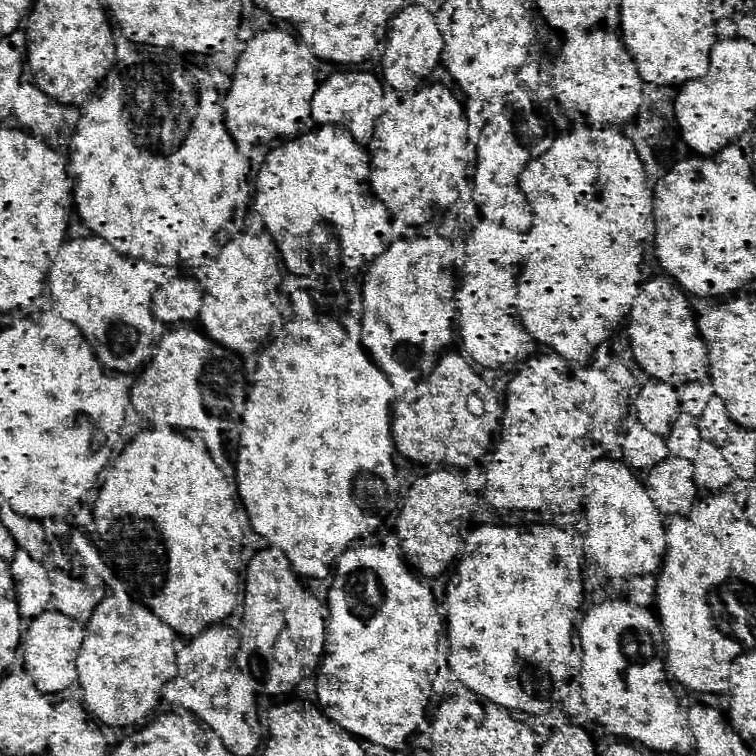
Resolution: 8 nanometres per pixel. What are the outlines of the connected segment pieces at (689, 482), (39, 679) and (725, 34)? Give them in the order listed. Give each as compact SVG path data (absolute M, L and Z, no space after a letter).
M668 455L651 466L651 472L649 472L647 480L645 480L645 486L647 486L651 502L655 504L655 508L661 514L683 514L683 516L687 516L691 512L698 492L706 489L702 486L697 488L694 483L693 462L695 460L696 458L690 461L679 456Z
M47 608L43 610L39 616L33 618L29 632L27 632L27 644L25 644L25 654L23 654L23 662L27 666L27 674L31 676L33 684L41 690L41 692L59 692L63 688L69 688L75 678L77 678L77 670L75 670L75 656L81 648L81 640L83 640L83 624L75 622L73 618Z
M723 18L723 20L719 20L719 22L715 24L715 30L717 30L717 36L719 36L719 38L729 38L729 36L735 34L735 24L733 24L731 20Z

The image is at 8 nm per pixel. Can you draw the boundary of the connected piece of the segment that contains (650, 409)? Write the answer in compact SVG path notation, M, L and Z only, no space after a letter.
M650 379L641 394L633 402L637 420L657 436L669 438L673 422L681 414L679 388L673 384L663 384L661 380Z

